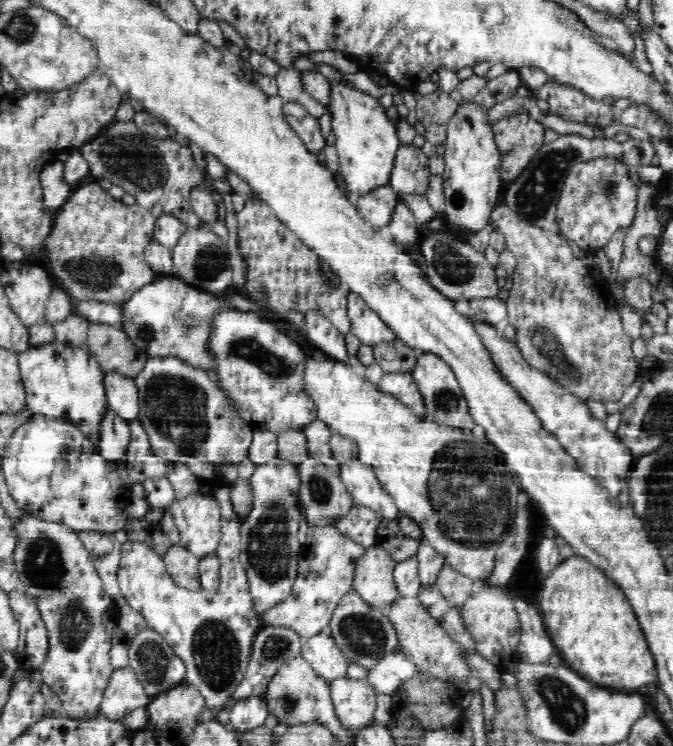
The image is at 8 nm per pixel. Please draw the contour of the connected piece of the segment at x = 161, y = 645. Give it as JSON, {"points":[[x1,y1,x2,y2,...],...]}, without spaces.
{"points":[[148,629,146,632,136,636,129,646,128,657,129,665,136,671,145,694,150,698,154,698,186,683,186,663,175,653,172,645,164,638,164,635,155,630]]}

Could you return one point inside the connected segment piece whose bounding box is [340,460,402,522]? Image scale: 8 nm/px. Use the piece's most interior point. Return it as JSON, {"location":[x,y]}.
{"location":[365,490]}

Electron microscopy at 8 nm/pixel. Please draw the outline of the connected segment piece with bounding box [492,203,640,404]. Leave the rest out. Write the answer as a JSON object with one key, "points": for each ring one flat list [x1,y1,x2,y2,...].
{"points":[[506,203,494,208,492,222,506,238,507,250,516,256,516,266,510,277,513,286,506,301,507,323,516,330,516,345,526,362,540,374,556,380,584,404,588,398,596,402,618,402,624,390,636,380,640,368,631,350,632,340,622,328,610,283,600,276,594,265,586,265,576,258,559,232,525,223]]}

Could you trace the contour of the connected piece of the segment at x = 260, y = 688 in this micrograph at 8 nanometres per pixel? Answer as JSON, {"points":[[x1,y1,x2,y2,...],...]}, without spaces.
{"points":[[268,625,266,628,258,630,252,645,251,655,244,673,244,678,242,678,242,682,238,684,236,691,232,692,229,698,226,699,224,703,221,703,220,707,208,707,208,704,206,704,205,708,198,714,194,724,192,724,188,730,192,730,192,727,198,726,199,724,224,721,226,713,238,706,240,701,251,697,264,698,268,683,276,674,280,664,284,664,288,658,292,658,292,656,296,656,298,652,301,652,302,643,302,640,296,636,294,631,284,627]]}

